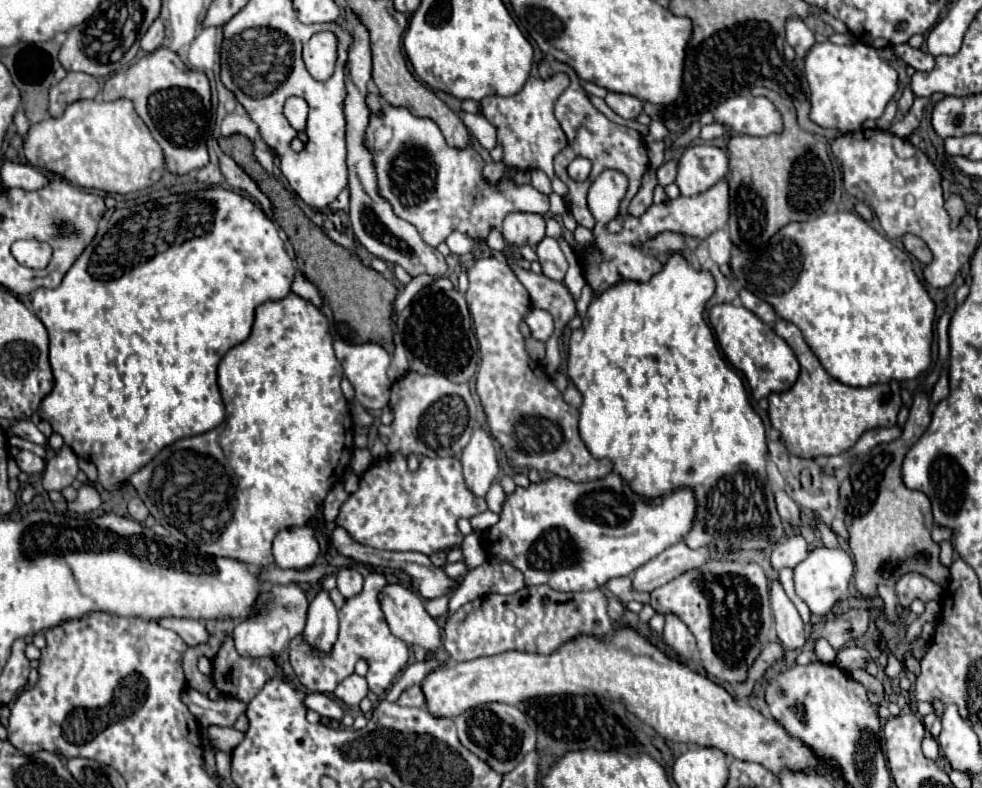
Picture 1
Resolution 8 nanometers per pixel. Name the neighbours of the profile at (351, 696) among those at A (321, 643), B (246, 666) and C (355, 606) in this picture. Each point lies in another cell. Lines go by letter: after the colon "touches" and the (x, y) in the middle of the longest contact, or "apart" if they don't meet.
A: apart
B: apart
C: touches (341, 681)

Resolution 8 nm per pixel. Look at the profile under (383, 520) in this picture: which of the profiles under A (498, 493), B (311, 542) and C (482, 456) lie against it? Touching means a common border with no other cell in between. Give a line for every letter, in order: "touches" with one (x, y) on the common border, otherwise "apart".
A: touches (487, 502)
B: apart
C: touches (464, 480)

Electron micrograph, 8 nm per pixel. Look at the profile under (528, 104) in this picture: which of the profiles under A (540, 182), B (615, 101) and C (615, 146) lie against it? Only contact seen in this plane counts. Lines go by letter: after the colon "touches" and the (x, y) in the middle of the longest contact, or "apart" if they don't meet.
A: touches (542, 171)
B: apart
C: touches (553, 112)

